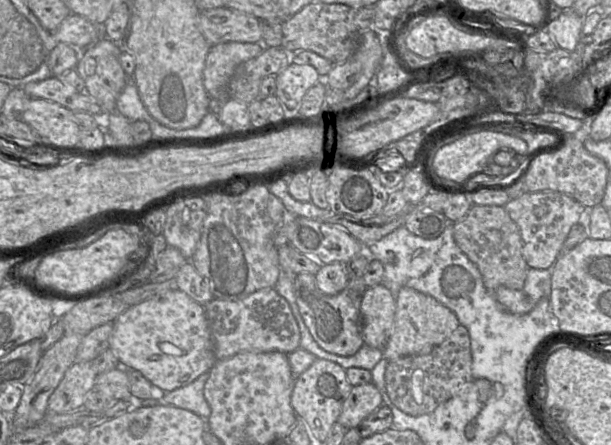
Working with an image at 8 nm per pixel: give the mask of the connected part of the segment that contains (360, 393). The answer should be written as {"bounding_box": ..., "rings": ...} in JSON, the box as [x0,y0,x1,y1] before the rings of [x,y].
{"bounding_box":[337,383,382,429],"rings":[[[373,383],[352,386],[341,407],[337,422],[346,429],[358,425],[382,405],[382,397]]]}

